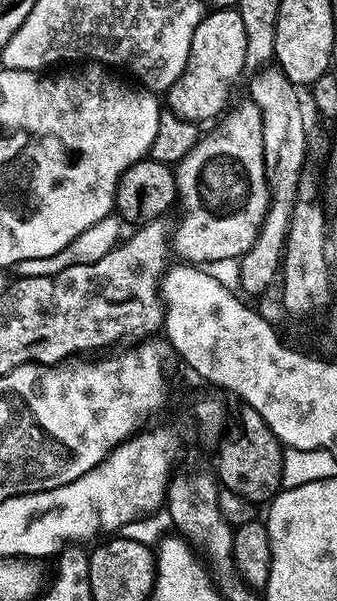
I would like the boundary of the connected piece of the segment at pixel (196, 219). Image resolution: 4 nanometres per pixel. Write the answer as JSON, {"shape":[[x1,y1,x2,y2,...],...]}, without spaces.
{"shape":[[187,154,182,161,175,163,176,193,179,203,184,204,184,219,180,227,174,230,174,250,181,254,188,264,208,264,204,262,228,262,239,259,256,238,260,229,256,226,256,214,252,214,252,206,244,206,236,218,212,218,212,214,204,214,200,210,200,202,196,202,196,154]]}

